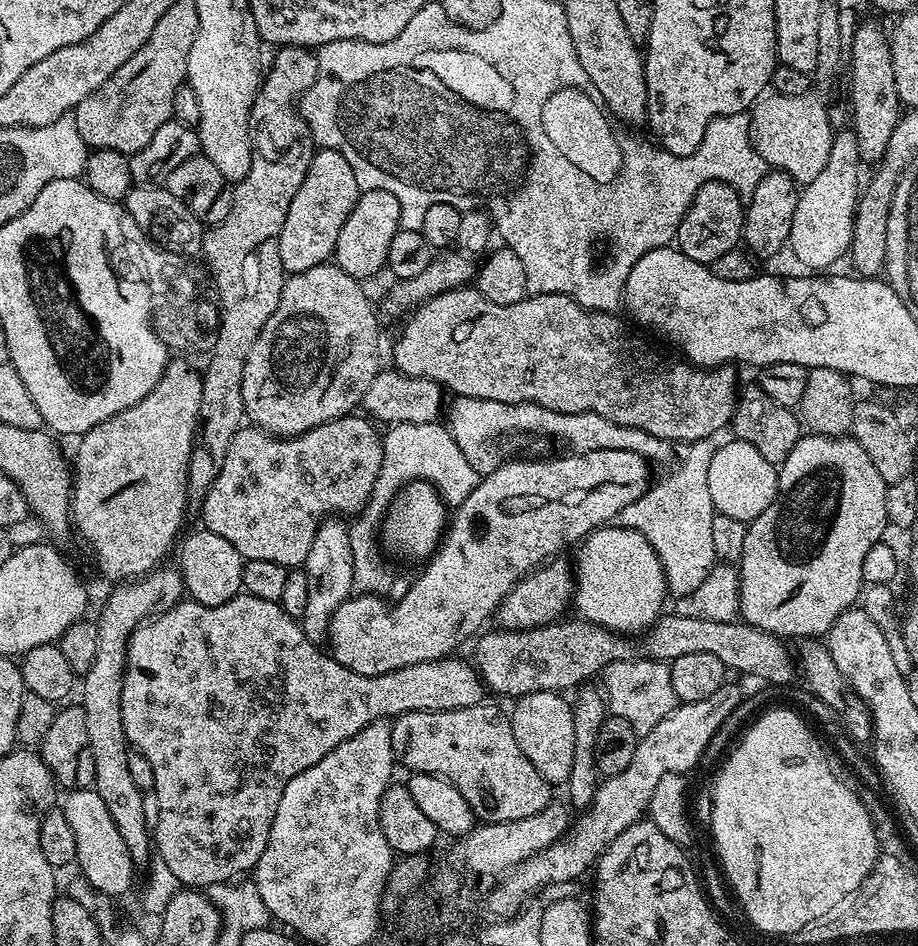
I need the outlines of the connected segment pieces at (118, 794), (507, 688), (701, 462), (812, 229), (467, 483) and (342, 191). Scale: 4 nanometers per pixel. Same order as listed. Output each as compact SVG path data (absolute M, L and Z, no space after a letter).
M161 566L134 580L120 582L108 596L108 605L100 612L100 620L95 621L98 630L98 650L94 653L94 662L90 670L83 673L84 701L82 707L86 714L86 734L90 754L94 758L94 778L96 793L106 802L122 842L126 842L133 865L147 865L153 855L154 840L150 835L150 825L143 814L144 792L134 786L130 778L128 753L130 745L126 730L122 726L122 682L128 661L128 643L138 625L154 616L161 616L166 610L180 603L185 595L184 579L175 567Z
M583 618L566 619L540 628L485 631L475 641L476 660L474 659L474 667L484 681L485 689L489 693L497 692L500 696L512 696L511 698L535 692L564 694L567 693L567 688L576 690L585 682L591 681L588 679L595 672L596 675L603 673L604 667L610 662L637 659L636 644L632 641L635 639L591 624Z
M708 440L685 443L680 461L660 481L653 483L629 508L623 508L618 517L621 528L640 532L658 554L664 571L664 582L669 593L679 598L698 590L706 582L706 574L718 562L714 554L714 541L710 535L710 522L714 515L708 479L710 458L714 448Z
M851 127L837 131L830 146L829 161L818 178L800 188L798 206L790 226L787 247L792 248L792 256L804 270L828 270L831 264L849 255L854 234L856 203L860 200L860 167L858 138Z
M439 421L391 425L385 431L382 442L382 463L371 486L370 498L348 527L350 544L358 548L358 561L352 579L352 590L357 595L385 595L384 592L388 591L394 582L391 570L382 561L378 531L392 501L407 484L415 480L427 480L435 486L445 505L457 508L477 489L480 481L480 475L473 466L467 464L448 426Z
M338 150L313 151L306 178L302 178L302 186L298 186L298 194L294 194L286 210L286 222L282 222L278 254L285 273L310 270L333 259L338 234L342 234L342 226L350 218L350 210L354 210L361 191L350 162Z

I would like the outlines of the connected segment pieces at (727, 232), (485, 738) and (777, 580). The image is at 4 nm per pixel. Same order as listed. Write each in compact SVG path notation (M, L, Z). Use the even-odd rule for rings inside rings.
M717 179L706 182L692 195L692 204L676 227L675 247L686 254L686 258L711 266L715 260L722 258L722 254L733 251L741 243L745 207L741 193L735 188Z
M491 702L483 704L475 704L469 708L462 710L446 710L445 712L407 712L401 716L395 717L391 721L392 725L392 750L397 761L400 760L409 769L409 773L425 772L426 774L434 774L435 776L443 776L445 780L449 780L457 790L462 794L462 798L466 798L466 802L470 802L472 813L475 814L477 821L485 824L493 824L494 822L514 822L522 818L530 818L530 814L538 814L538 810L542 810L547 804L553 803L554 792L553 785L546 782L546 778L542 778L542 774L538 774L538 770L534 770L534 766L530 766L530 758L526 758L526 754L522 754L522 750L518 746L518 742L514 738L514 730L512 729L512 721L507 715L504 716L495 708Z
M801 435L794 450L790 450L790 458L779 465L776 477L779 495L775 502L748 524L738 561L743 623L781 638L827 637L837 618L859 601L856 599L860 596L860 586L865 583L863 559L871 547L881 543L880 535L889 527L887 489L888 485L858 441L847 435Z

